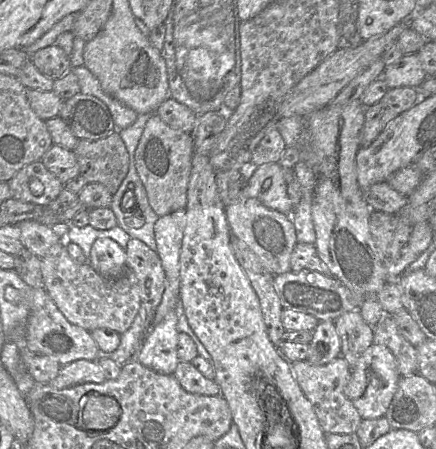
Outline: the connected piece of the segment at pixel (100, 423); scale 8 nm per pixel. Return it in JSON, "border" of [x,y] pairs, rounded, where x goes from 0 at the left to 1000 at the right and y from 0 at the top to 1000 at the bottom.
{"border":[[[209,873],[183,893],[190,940],[202,955],[243,958],[261,949],[278,924],[278,909],[264,886]]]}

